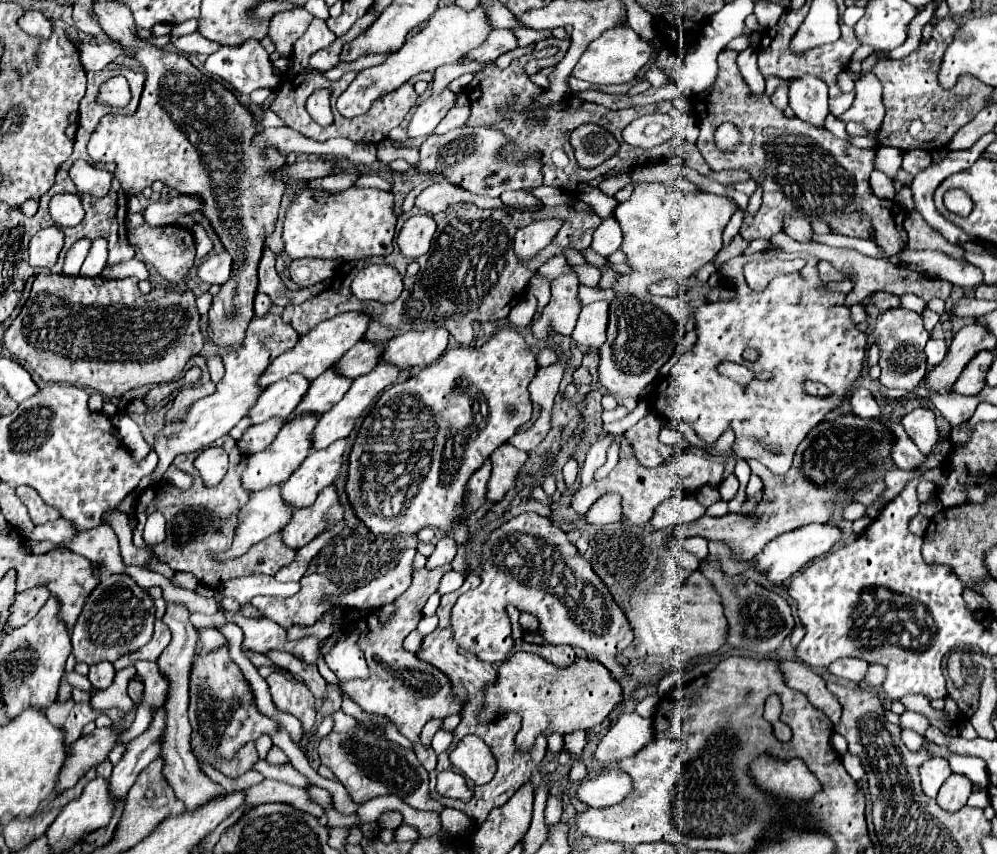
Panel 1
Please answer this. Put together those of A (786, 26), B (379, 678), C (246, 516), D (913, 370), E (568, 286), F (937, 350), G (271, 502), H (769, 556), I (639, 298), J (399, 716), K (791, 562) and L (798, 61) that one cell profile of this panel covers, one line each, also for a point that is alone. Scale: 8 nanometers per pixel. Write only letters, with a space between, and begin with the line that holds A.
A L
B J
C G
D
E
F
H K
I

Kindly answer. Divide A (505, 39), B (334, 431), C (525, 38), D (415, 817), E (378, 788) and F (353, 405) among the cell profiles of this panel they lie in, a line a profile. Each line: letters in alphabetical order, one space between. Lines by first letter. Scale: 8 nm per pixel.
A
B F
C
D
E

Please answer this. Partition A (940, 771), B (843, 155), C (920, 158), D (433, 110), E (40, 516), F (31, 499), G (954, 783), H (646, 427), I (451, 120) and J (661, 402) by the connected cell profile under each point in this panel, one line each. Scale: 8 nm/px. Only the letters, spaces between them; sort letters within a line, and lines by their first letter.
A
B
C
D
E F
G
H
I
J

